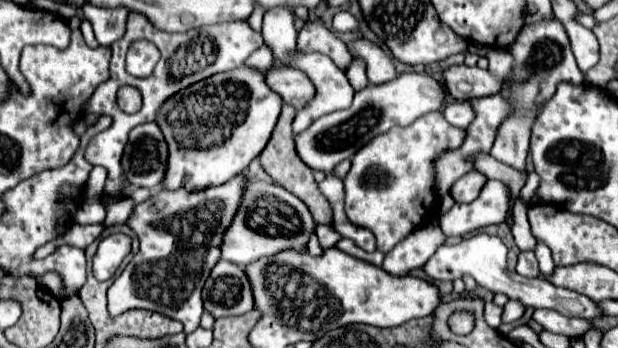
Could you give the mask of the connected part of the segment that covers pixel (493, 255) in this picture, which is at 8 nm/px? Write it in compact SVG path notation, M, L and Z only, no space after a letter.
M476 233L476 235L462 239L456 245L442 243L438 247L438 251L422 265L422 269L434 281L454 281L454 279L462 279L464 275L470 275L476 279L476 283L480 287L486 287L492 293L504 293L504 295L508 295L508 299L516 299L524 307L534 307L534 309L546 307L546 309L554 309L566 317L582 317L582 319L594 319L594 317L602 315L600 309L596 307L596 303L592 299L586 299L586 295L578 295L576 291L570 291L564 287L556 287L544 279L526 279L518 273L508 271L506 253L508 253L508 249L498 237L488 235L488 233Z

